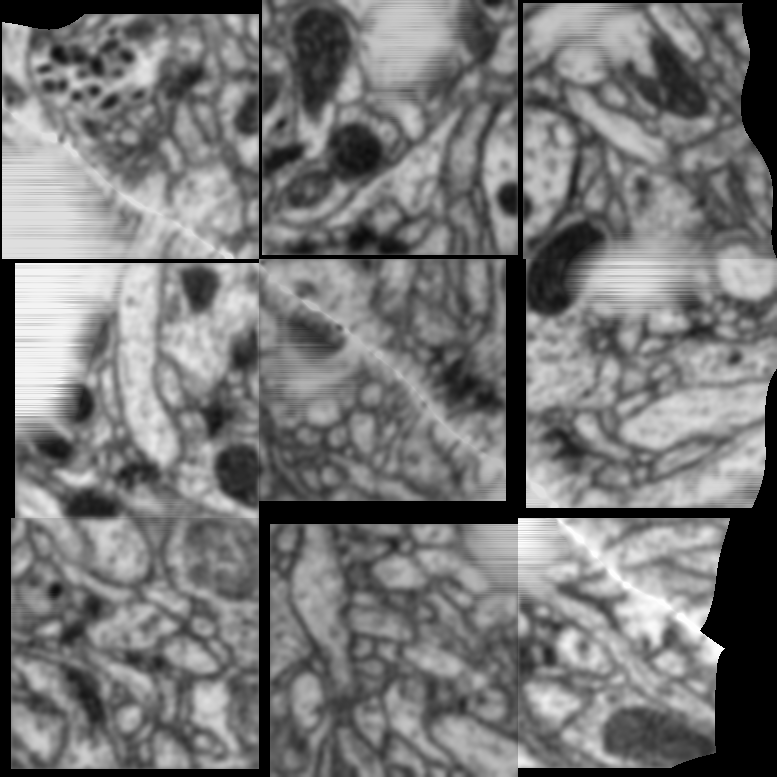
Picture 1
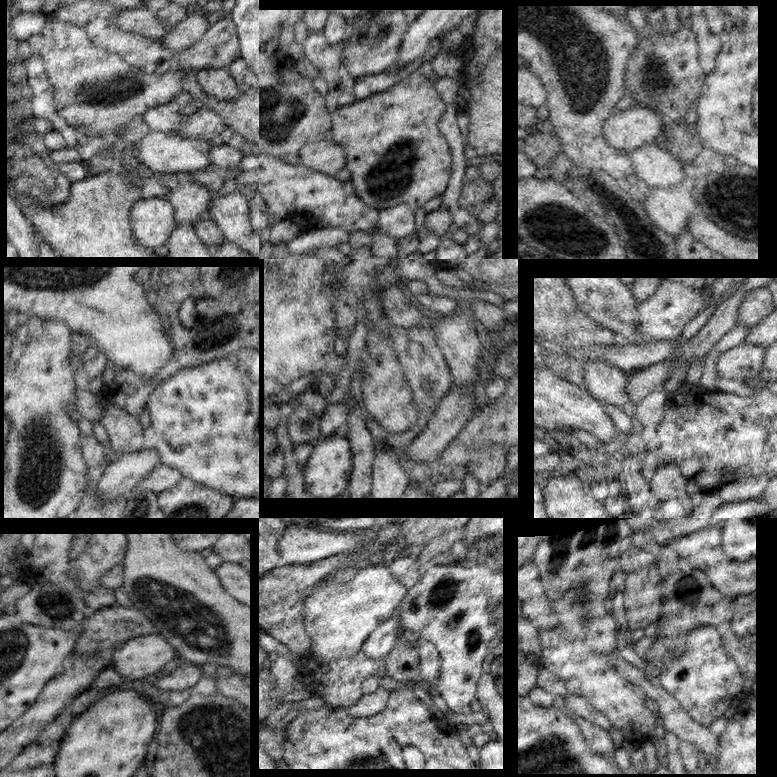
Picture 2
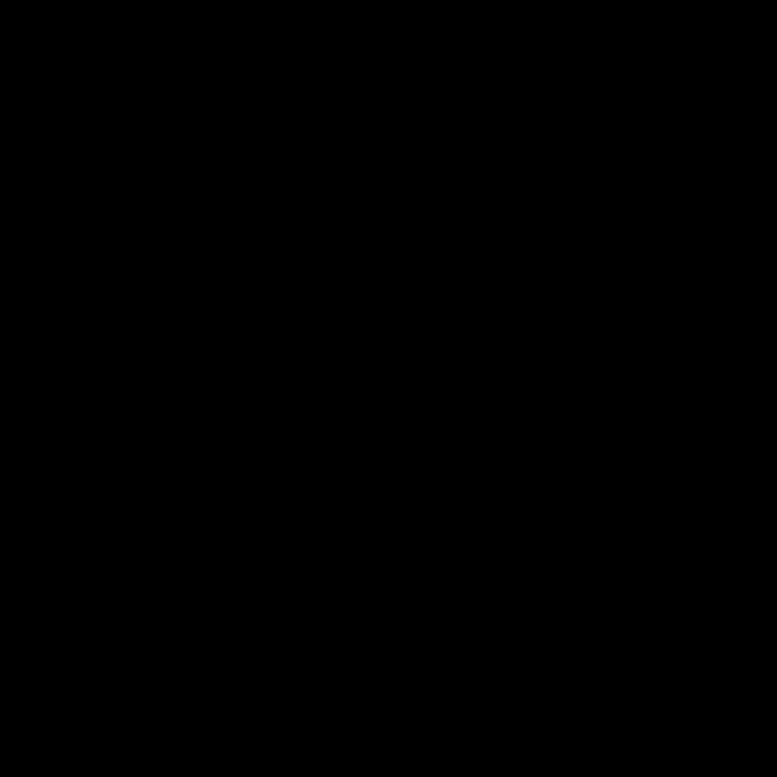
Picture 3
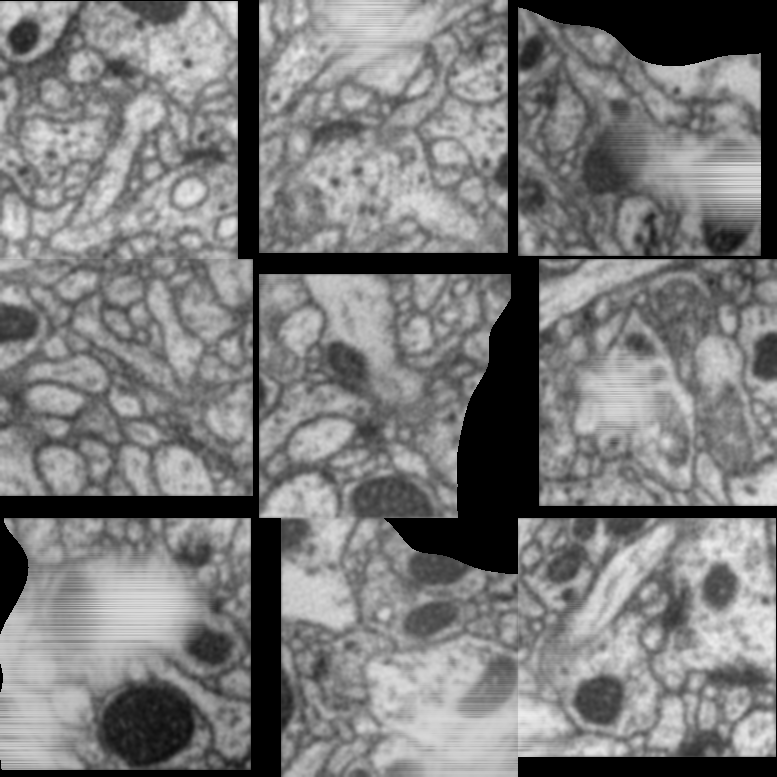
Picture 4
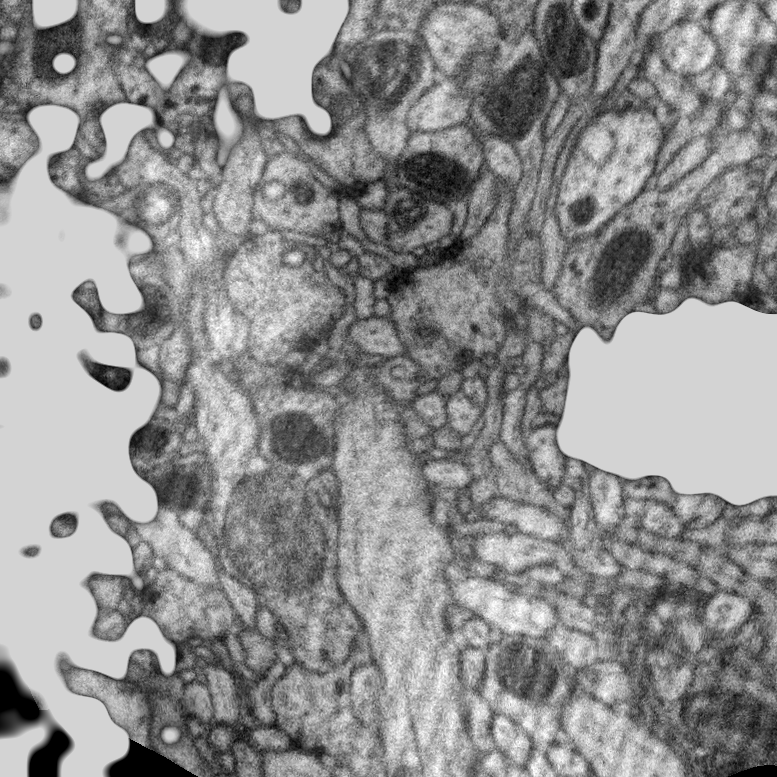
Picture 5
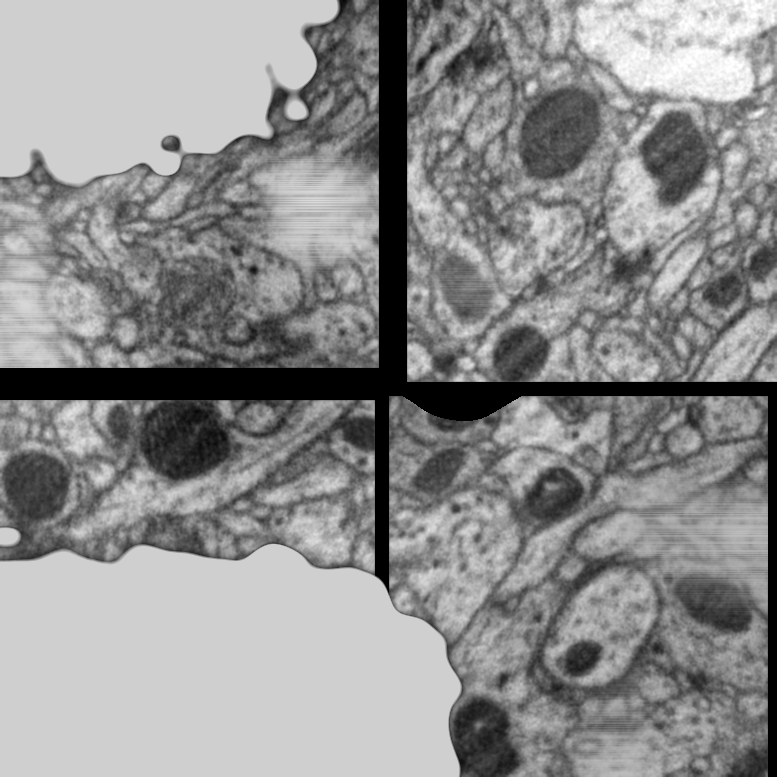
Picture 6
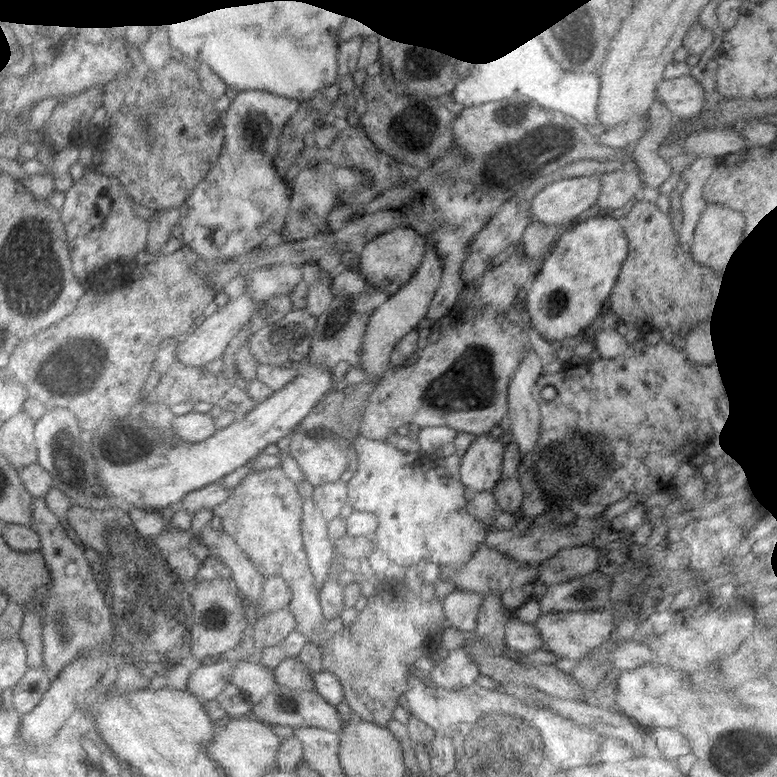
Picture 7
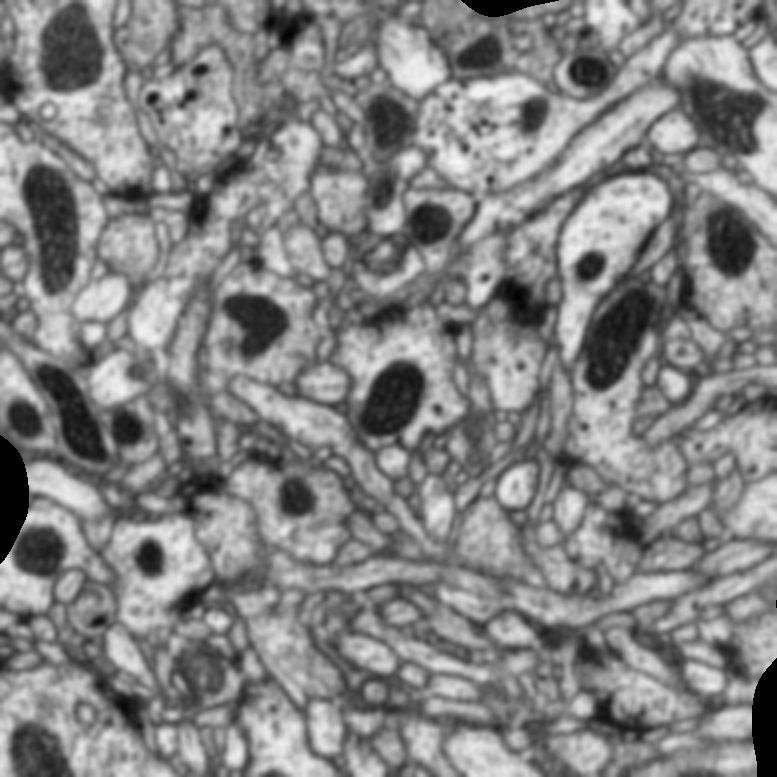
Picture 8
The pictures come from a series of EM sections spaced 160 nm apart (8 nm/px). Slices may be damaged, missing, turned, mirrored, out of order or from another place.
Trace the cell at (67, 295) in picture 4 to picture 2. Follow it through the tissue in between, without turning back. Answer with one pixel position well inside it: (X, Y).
(186, 33)

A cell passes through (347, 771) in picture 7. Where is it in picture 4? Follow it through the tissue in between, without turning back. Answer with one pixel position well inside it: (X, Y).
(180, 473)

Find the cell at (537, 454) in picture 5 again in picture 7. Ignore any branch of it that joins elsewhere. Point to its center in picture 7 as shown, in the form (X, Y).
(481, 467)

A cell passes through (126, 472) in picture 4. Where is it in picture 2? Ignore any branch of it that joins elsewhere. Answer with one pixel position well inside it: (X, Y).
(232, 210)

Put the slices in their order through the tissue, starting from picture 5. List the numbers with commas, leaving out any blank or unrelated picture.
5, 1, 8, 2, 4, 6, 7

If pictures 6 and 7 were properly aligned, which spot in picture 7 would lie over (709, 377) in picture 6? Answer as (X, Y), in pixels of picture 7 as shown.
(279, 404)

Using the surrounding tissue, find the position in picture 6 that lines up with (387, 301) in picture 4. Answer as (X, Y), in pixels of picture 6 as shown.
(665, 402)

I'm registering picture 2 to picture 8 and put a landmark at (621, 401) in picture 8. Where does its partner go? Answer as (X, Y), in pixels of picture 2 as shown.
(407, 369)

